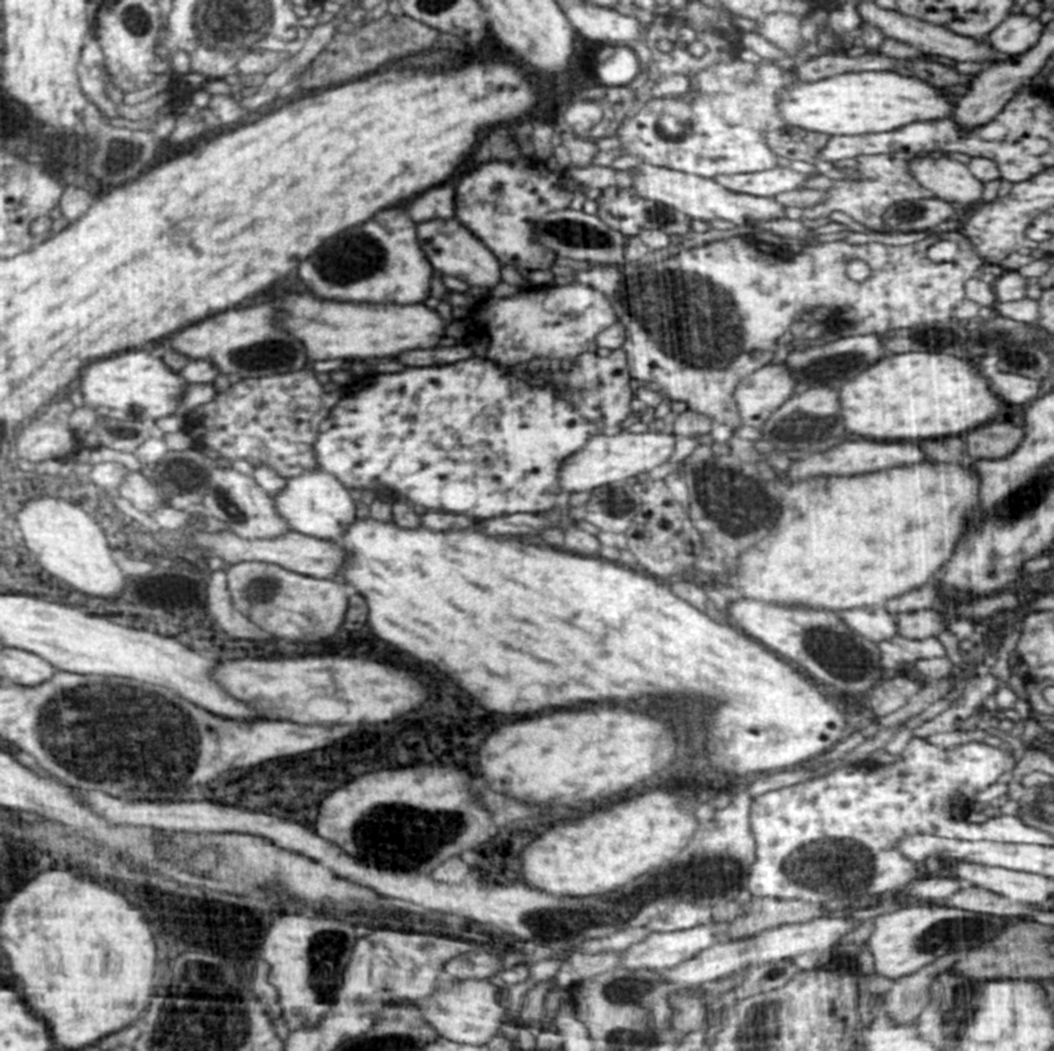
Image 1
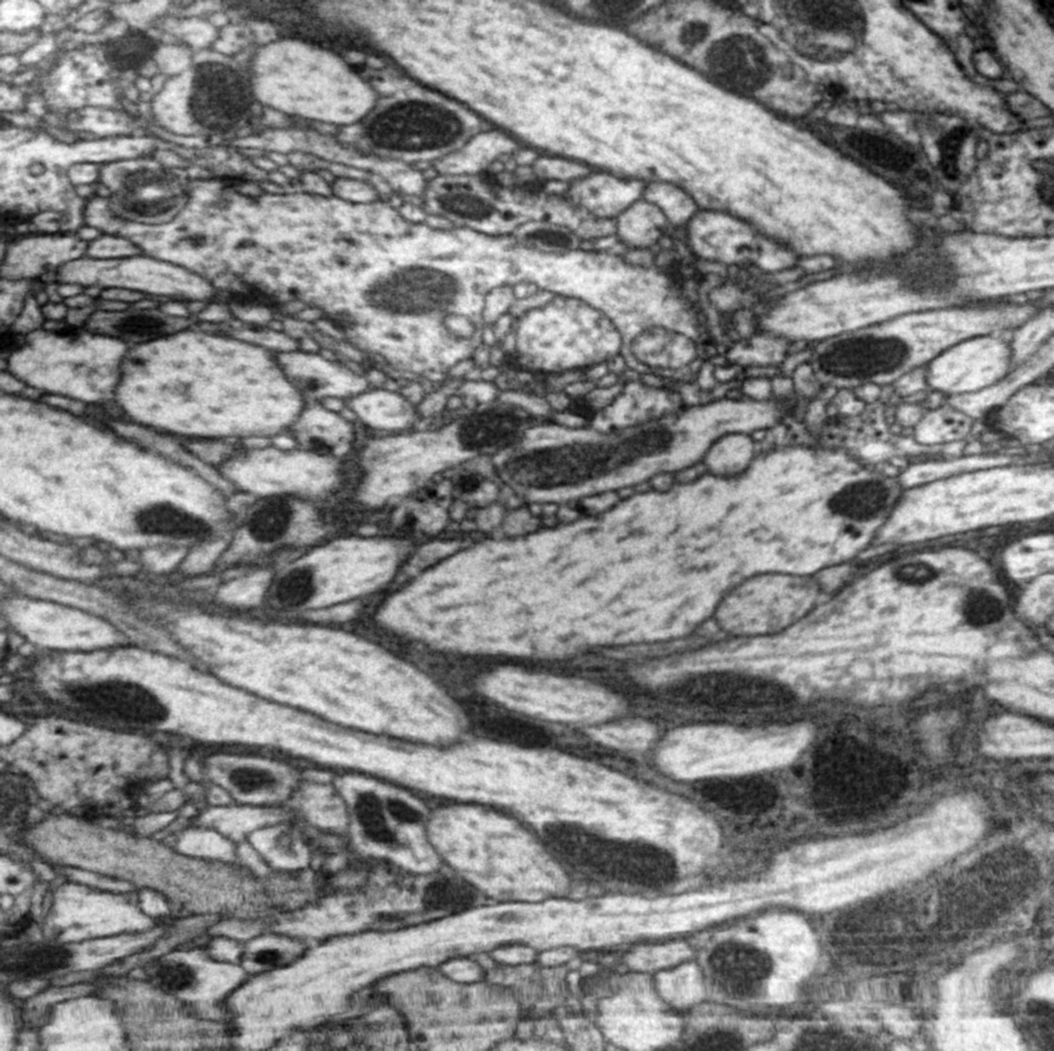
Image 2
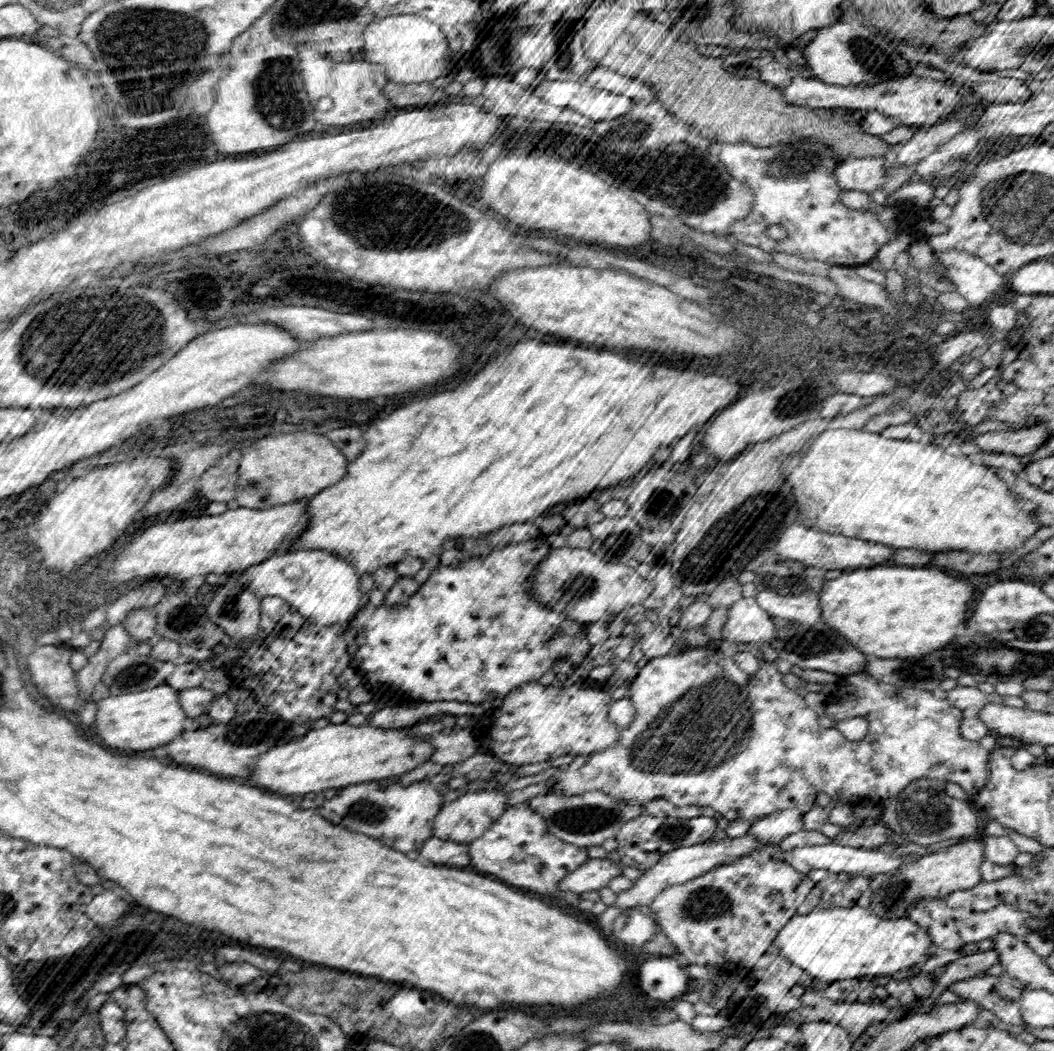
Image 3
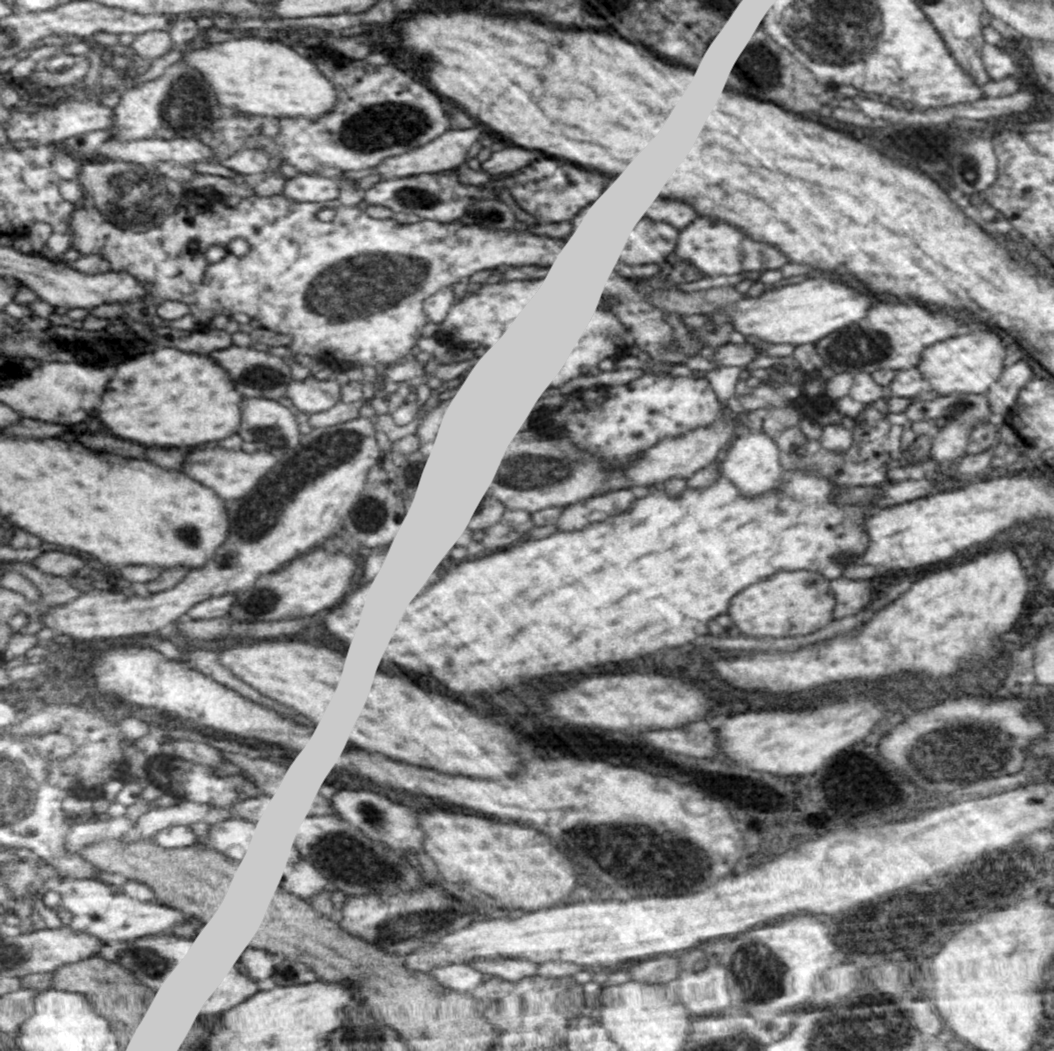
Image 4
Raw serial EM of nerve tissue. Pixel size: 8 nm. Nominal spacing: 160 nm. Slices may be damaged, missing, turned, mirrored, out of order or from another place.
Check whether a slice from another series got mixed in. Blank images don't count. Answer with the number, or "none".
none

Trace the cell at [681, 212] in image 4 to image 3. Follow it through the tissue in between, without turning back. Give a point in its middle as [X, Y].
[437, 849]

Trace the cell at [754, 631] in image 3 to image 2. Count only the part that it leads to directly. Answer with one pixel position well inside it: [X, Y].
[381, 409]

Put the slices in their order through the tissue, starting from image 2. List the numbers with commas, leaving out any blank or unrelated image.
2, 4, 3, 1

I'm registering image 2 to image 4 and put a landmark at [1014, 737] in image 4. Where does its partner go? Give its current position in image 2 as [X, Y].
[989, 715]

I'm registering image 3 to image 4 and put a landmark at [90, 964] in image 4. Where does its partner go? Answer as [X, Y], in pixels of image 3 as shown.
[908, 44]

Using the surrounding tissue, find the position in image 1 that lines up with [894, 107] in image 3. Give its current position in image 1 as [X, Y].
[931, 900]

